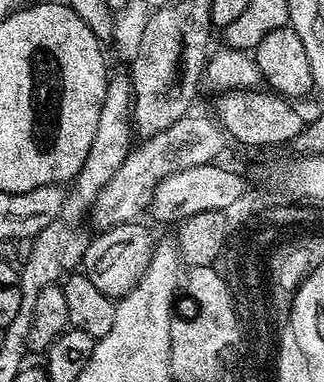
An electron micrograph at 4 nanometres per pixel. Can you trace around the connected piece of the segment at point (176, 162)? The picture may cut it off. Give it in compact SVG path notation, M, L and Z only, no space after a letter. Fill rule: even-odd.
M213 116L181 117L172 127L166 127L156 135L145 138L137 147L131 148L128 159L116 171L116 175L109 180L100 191L92 210L92 221L99 226L99 230L114 229L118 225L128 225L139 220L143 212L149 210L150 201L154 198L156 187L168 175L176 171L184 171L188 167L209 165L217 162L222 148L228 142L227 134ZM139 148L139 149L138 149Z

